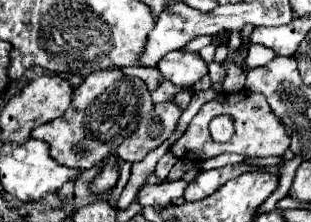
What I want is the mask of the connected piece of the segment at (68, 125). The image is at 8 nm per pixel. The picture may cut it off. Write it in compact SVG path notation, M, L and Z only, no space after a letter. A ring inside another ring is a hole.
M118 66L96 70L74 90L70 110L66 110L62 118L56 118L46 126L38 126L32 138L48 142L50 154L54 154L54 158L64 166L86 170L98 166L102 160L114 154L118 142L130 138L138 128L138 122L146 116L146 112L152 110L154 102L146 82L136 76L126 76ZM78 146L82 150L76 150Z

